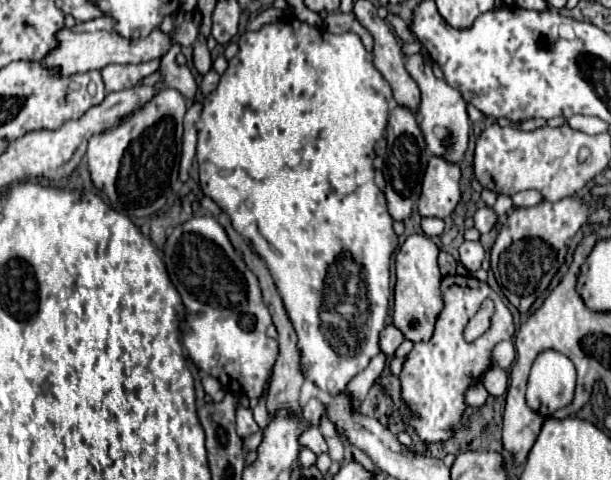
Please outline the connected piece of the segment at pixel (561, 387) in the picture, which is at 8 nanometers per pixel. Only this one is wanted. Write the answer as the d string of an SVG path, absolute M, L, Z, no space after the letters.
M541 353L531 369L527 383L527 403L531 409L549 415L571 403L575 391L575 367L557 353Z

